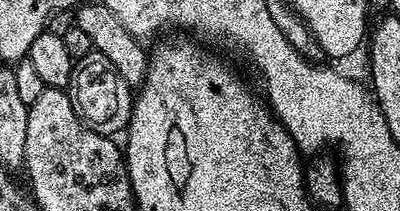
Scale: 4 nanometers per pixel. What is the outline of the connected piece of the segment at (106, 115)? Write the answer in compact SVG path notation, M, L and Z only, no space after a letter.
M93 51L75 58L66 92L78 119L90 131L116 135L119 129L120 132L127 130L134 93L126 79L114 71L114 63L110 63L106 55Z

